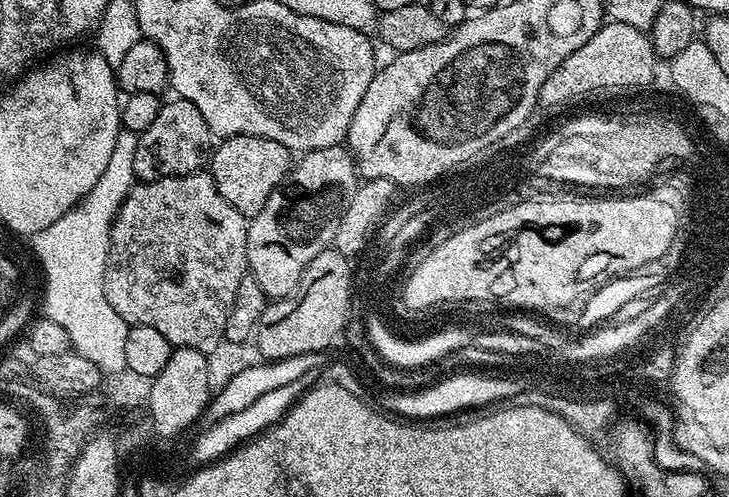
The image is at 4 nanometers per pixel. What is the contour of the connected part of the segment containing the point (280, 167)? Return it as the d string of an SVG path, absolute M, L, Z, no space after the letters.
M229 136L215 145L210 156L210 171L218 186L218 194L246 217L253 217L266 206L266 198L275 190L276 185L292 171L294 153L291 148L282 146L270 138L257 136Z

